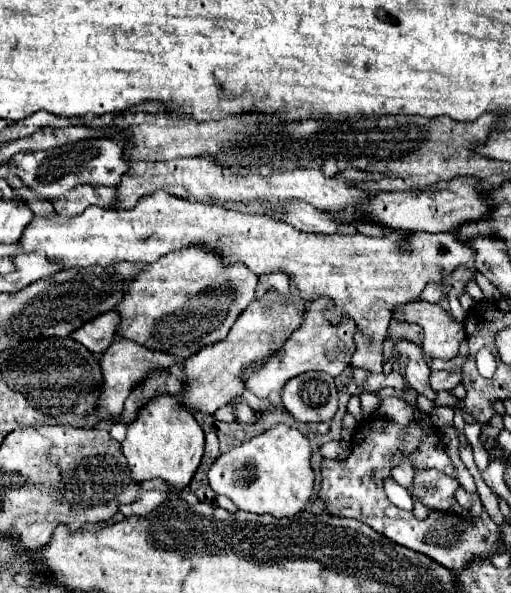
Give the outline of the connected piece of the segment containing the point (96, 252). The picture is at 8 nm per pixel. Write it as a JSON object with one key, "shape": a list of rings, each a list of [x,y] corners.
{"shape":[[[165,190],[143,196],[137,206],[129,210],[91,206],[75,218],[59,214],[35,216],[23,230],[17,246],[23,248],[23,252],[41,250],[51,264],[59,264],[67,270],[91,264],[109,266],[121,260],[153,264],[157,258],[195,242],[203,242],[209,248],[219,250],[225,262],[239,260],[247,264],[257,276],[271,274],[275,270],[287,272],[305,300],[321,296],[333,298],[337,308],[335,312],[329,312],[327,318],[337,324],[341,312],[345,312],[355,320],[361,334],[355,334],[357,352],[353,354],[351,364],[355,368],[367,368],[369,372],[383,372],[381,342],[395,306],[415,300],[427,282],[441,282],[459,264],[477,272],[471,248],[467,244],[459,244],[453,232],[415,232],[407,242],[399,242],[397,234],[383,238],[369,238],[359,232],[355,236],[307,234],[269,216],[191,202],[187,198],[171,196]]]}

